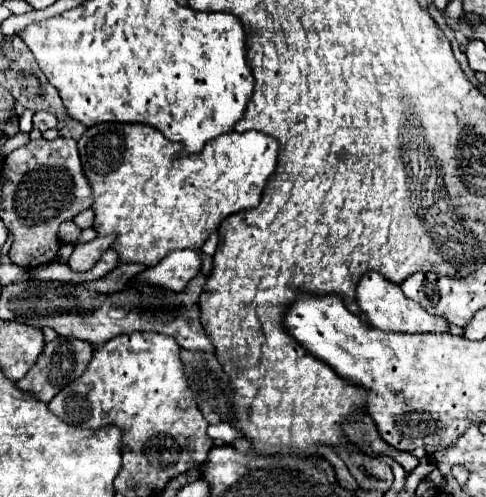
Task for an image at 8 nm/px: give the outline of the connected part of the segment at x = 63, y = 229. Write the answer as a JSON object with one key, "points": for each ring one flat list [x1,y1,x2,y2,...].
{"points":[[71,221,62,223,58,231,58,237,62,242,74,243,80,236,82,229]]}

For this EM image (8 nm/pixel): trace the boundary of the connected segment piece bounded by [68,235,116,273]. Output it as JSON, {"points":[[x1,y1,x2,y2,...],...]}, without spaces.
{"points":[[106,235,106,237,96,237,88,243,78,243,70,255,68,265,80,273,92,269,94,263,102,257,102,253,112,247,114,241,116,241,116,235]]}

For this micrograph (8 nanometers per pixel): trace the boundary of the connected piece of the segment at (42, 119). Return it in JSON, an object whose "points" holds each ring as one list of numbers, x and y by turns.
{"points":[[38,111,38,113,34,113,34,127,36,127,36,129,40,129,40,131,56,129,56,125,58,125,56,115,46,113,46,111]]}

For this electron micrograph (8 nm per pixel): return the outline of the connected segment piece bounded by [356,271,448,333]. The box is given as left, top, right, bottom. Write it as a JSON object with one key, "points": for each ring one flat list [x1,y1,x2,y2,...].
{"points":[[376,271,364,273,364,277,360,277,356,287,356,301,360,311,370,321,370,325,384,331,400,331,400,333,436,333,436,331,446,333,448,331,448,321,444,321,444,317,430,315,420,305,412,303,396,283,384,279]]}

